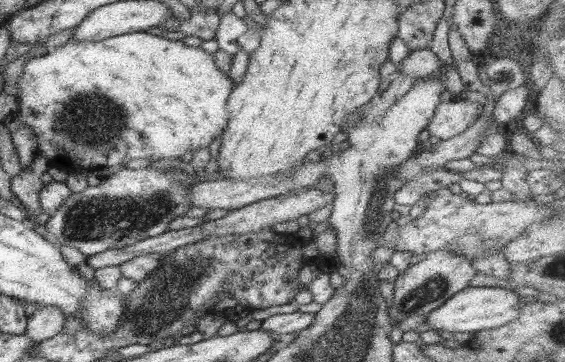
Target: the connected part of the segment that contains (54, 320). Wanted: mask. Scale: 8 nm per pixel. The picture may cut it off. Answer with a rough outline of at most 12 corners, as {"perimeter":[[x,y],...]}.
{"perimeter":[[54,305],[38,308],[28,318],[31,342],[55,338],[67,318]]}

